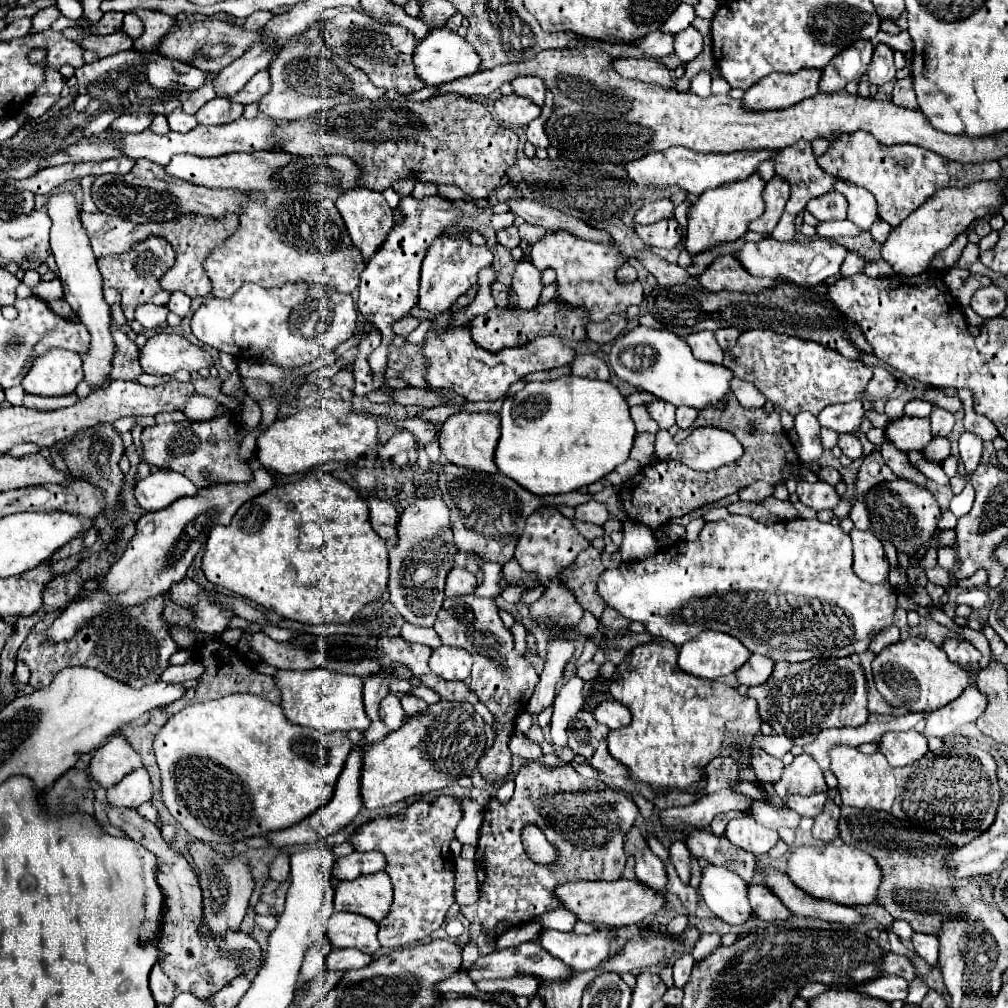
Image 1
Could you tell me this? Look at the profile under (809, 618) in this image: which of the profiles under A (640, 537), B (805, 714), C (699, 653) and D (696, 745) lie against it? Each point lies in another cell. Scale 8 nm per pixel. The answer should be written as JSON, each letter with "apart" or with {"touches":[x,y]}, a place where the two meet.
{"A":{"touches":[644,558]},"B":{"touches":[812,659]},"C":{"touches":[724,633]},"D":{"touches":[668,640]}}

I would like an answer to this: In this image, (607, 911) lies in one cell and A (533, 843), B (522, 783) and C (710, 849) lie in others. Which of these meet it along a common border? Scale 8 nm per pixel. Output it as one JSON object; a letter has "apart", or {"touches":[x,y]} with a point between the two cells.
{"A":"apart","B":{"touches":[580,880]},"C":"apart"}

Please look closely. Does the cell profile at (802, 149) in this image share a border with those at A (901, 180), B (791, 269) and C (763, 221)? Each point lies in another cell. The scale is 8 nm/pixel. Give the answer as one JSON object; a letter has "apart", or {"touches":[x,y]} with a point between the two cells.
{"A":{"touches":[824,170]},"B":{"touches":[783,239]},"C":{"touches":[786,202]}}

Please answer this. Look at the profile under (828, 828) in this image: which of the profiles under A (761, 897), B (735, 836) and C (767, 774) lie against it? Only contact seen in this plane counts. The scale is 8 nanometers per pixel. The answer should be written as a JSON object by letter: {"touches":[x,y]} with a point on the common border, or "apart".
{"A":"apart","B":"apart","C":"apart"}

